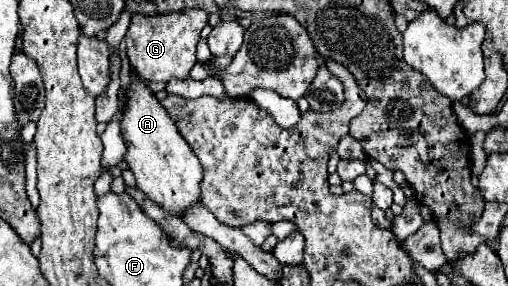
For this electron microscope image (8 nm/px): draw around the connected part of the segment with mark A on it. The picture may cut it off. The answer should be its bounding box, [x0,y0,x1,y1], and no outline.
[120,73,202,217]

